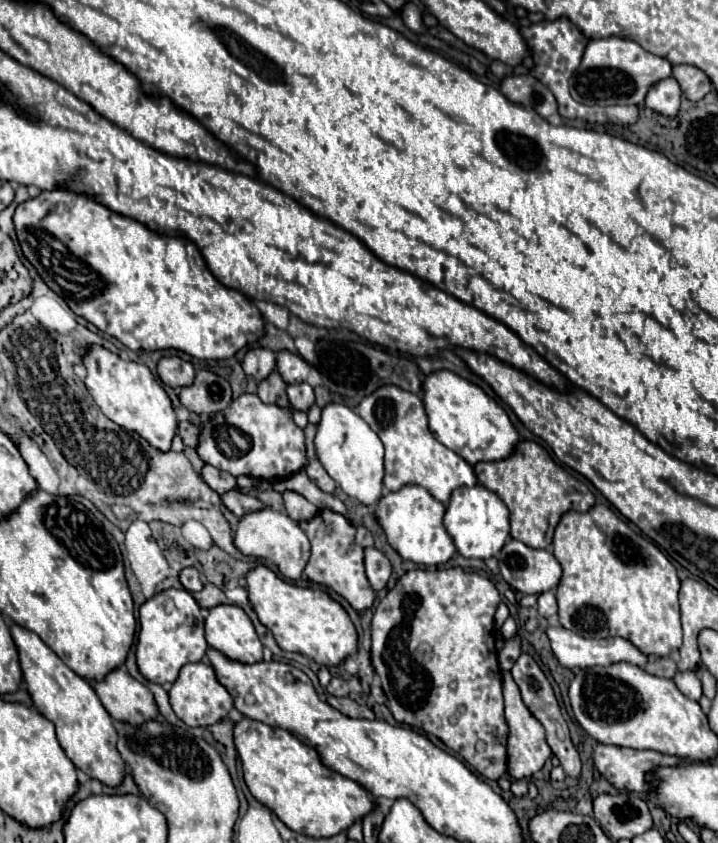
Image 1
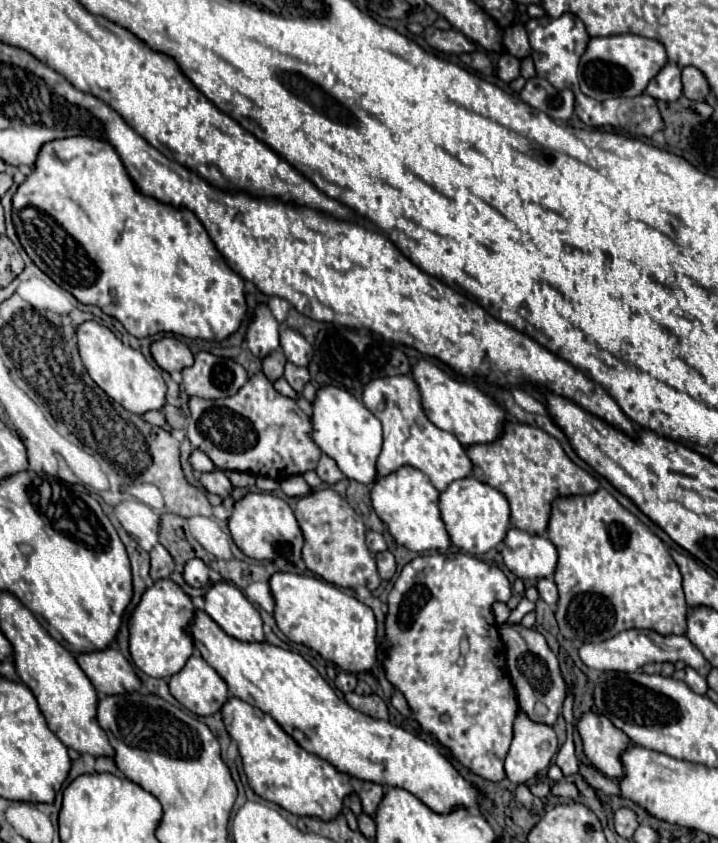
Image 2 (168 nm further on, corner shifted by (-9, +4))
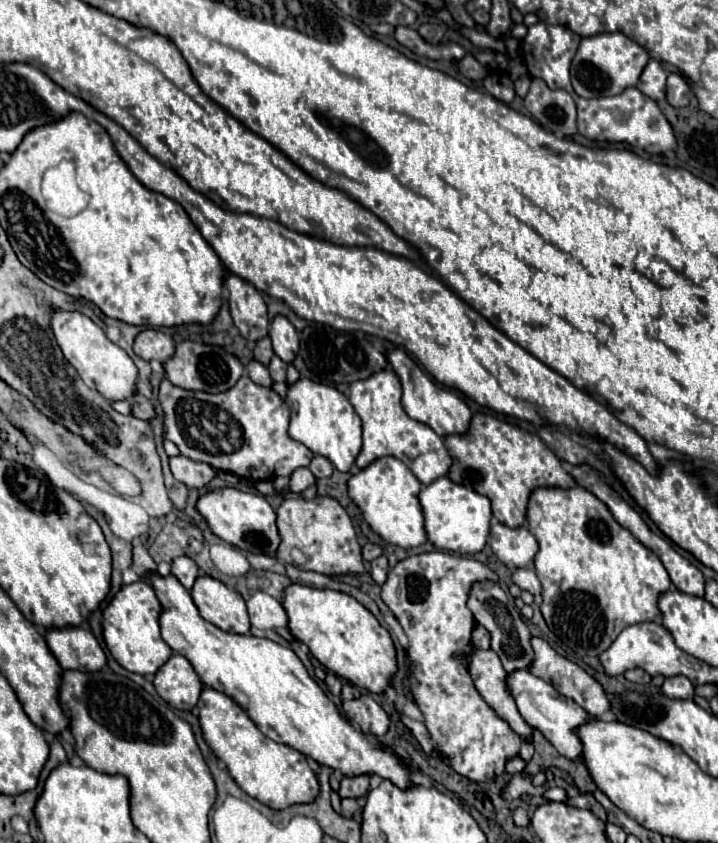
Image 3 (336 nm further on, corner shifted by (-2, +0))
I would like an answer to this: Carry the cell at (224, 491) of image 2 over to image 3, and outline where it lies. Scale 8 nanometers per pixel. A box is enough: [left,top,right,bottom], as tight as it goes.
[169,455,217,487]

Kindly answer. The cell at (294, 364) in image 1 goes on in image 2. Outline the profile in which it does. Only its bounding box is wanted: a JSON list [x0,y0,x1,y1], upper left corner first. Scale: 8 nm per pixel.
[280,329,312,367]

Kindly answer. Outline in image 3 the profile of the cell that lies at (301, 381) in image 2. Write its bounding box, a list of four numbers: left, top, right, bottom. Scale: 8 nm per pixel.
[269,355,287,383]

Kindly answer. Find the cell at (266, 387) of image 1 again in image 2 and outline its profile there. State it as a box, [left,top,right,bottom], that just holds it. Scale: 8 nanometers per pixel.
[262,349,286,383]

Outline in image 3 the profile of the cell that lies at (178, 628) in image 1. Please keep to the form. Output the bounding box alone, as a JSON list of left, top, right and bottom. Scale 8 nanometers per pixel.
[101,581,171,675]

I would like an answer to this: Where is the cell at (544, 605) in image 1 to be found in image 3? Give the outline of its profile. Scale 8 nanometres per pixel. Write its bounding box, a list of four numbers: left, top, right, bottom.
[511,565,541,595]

